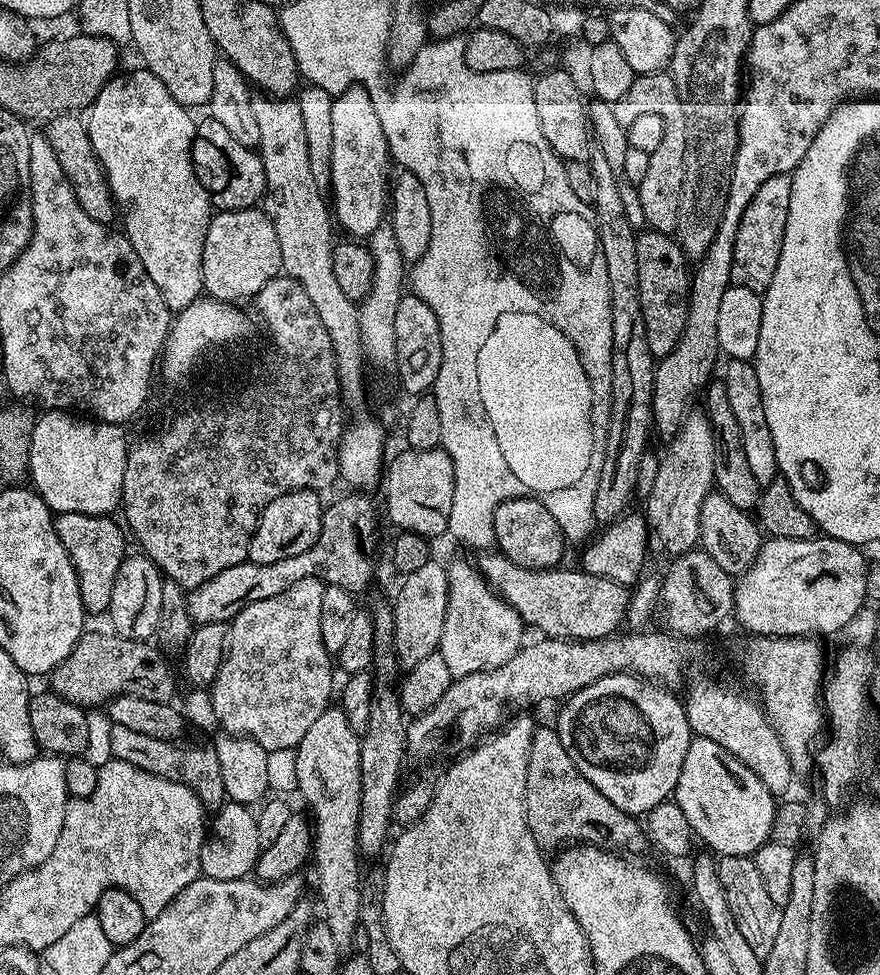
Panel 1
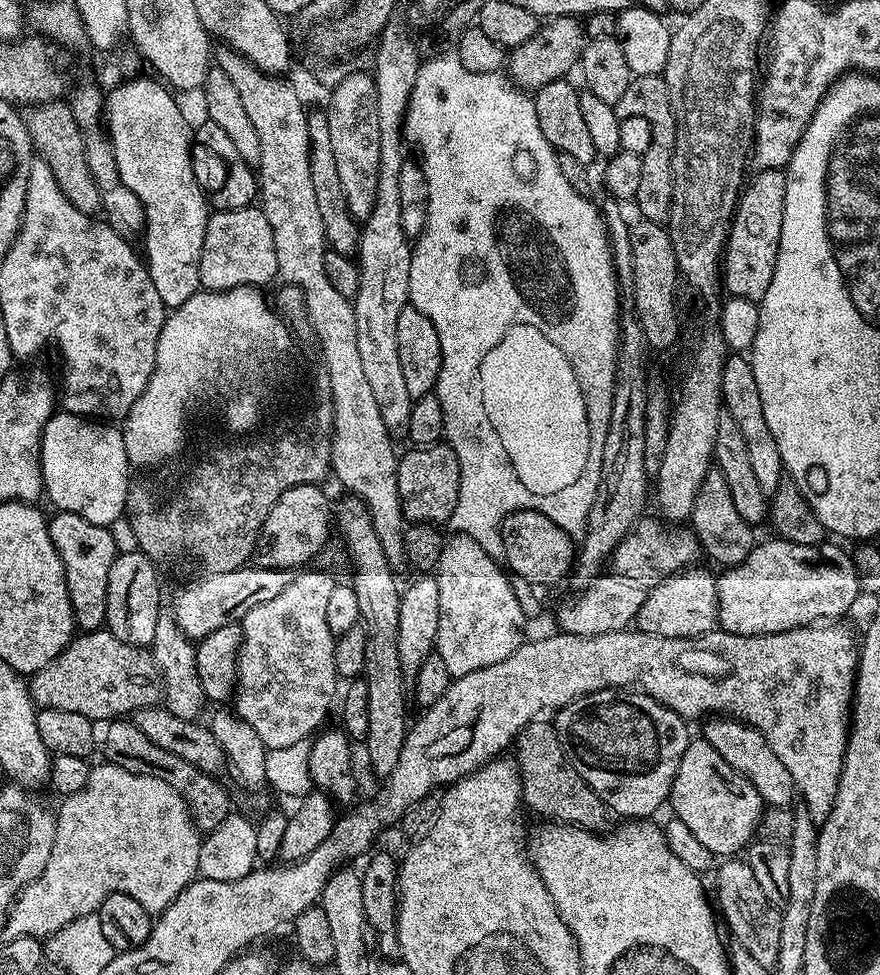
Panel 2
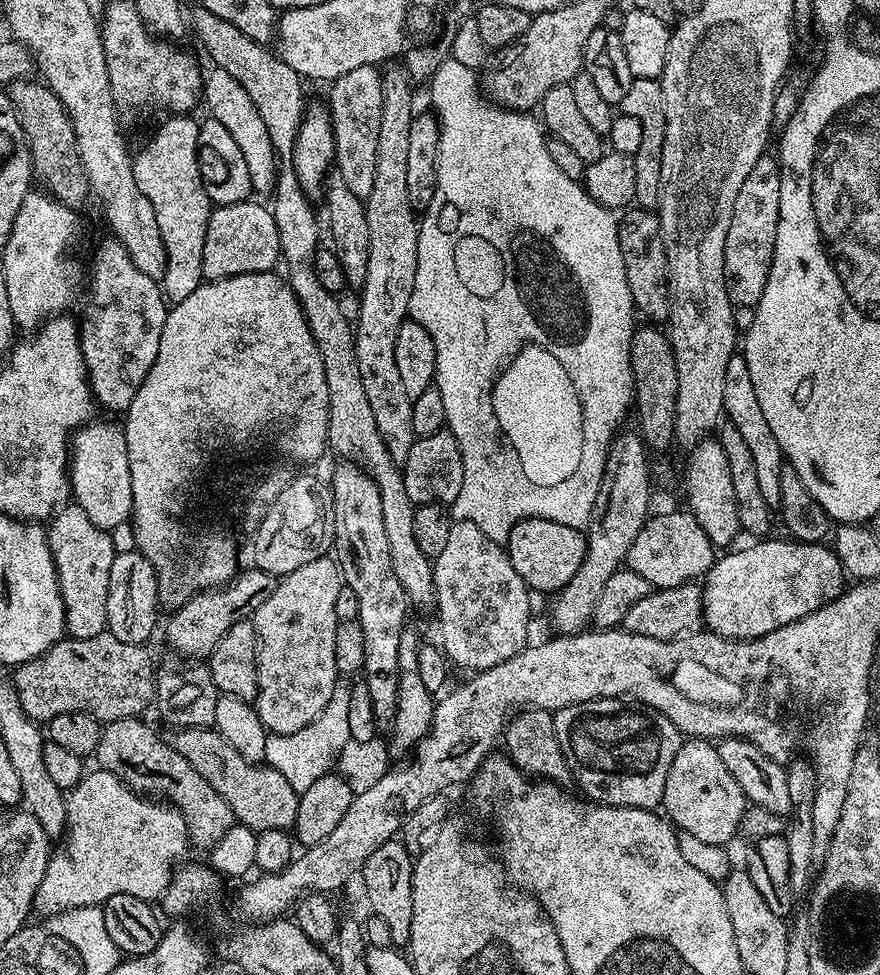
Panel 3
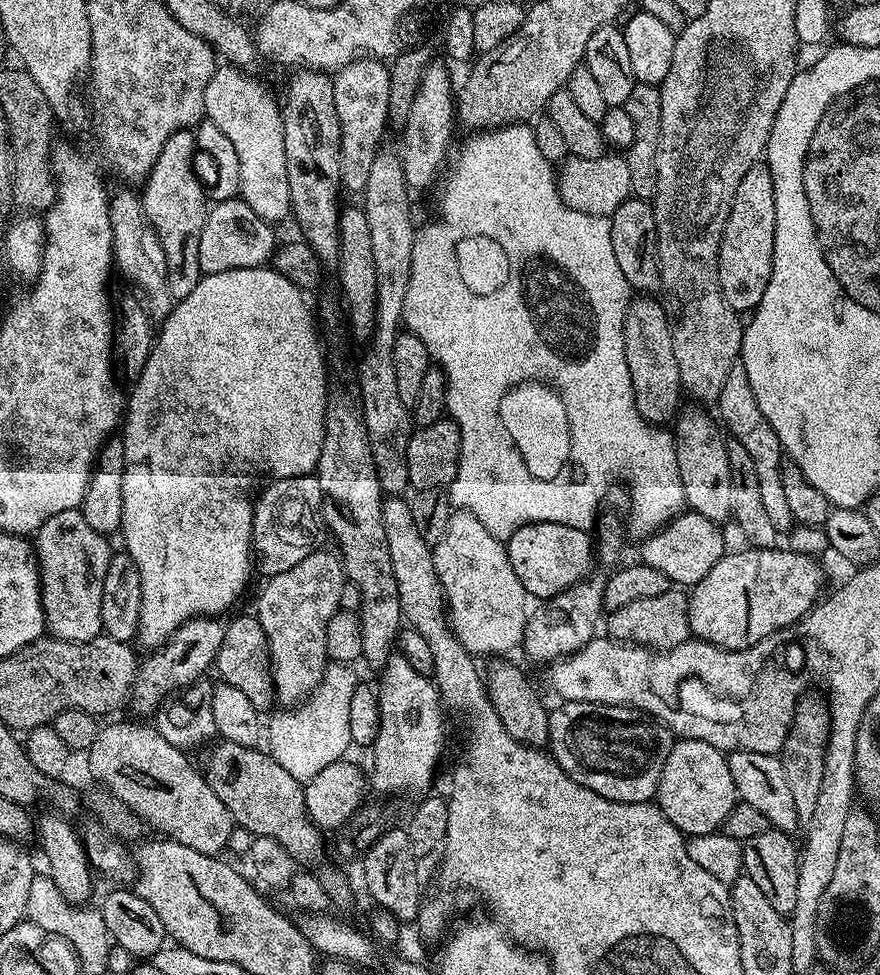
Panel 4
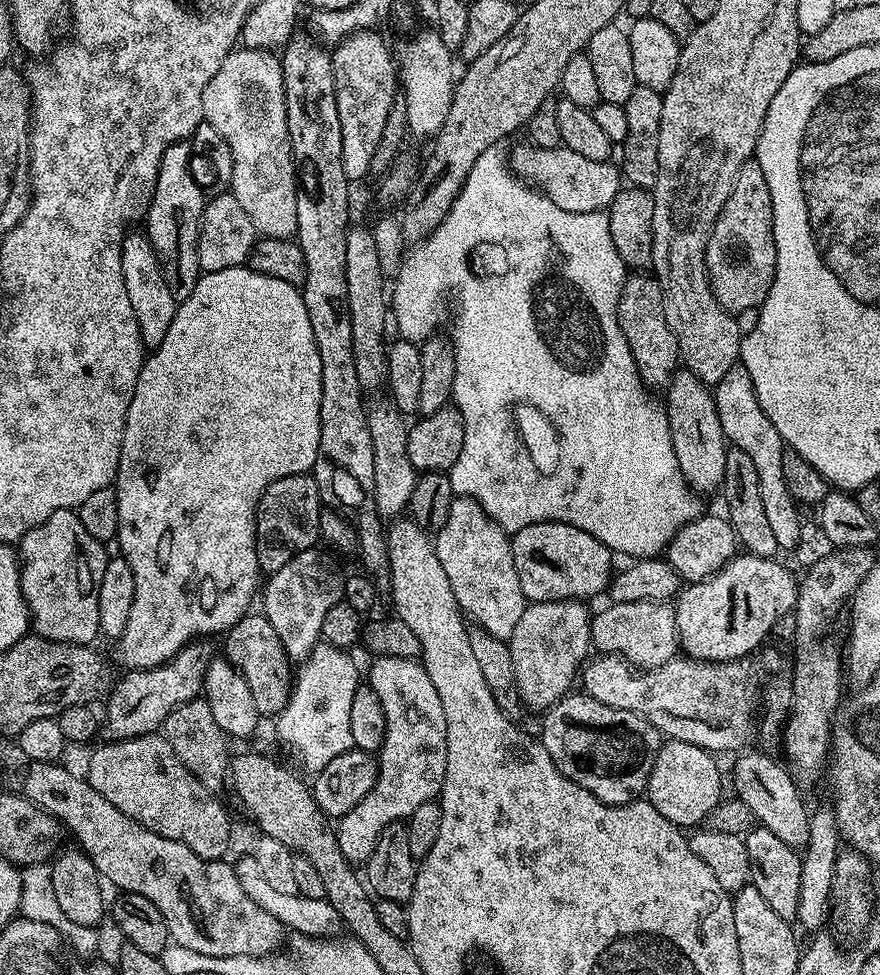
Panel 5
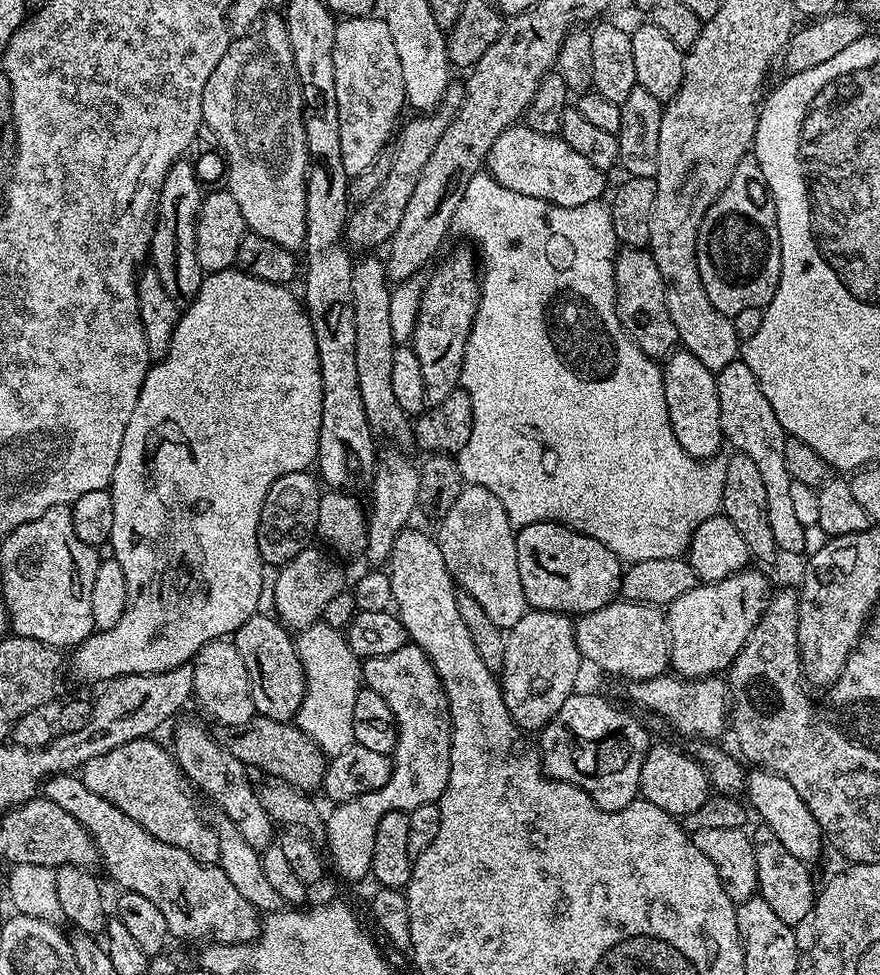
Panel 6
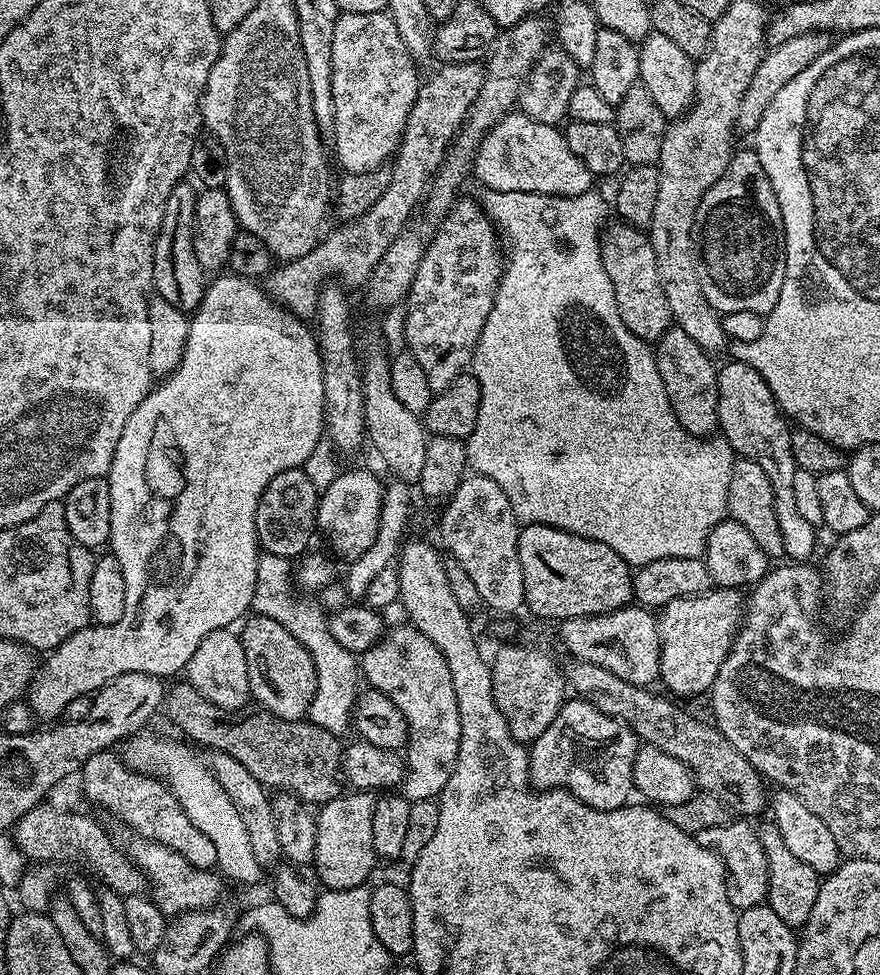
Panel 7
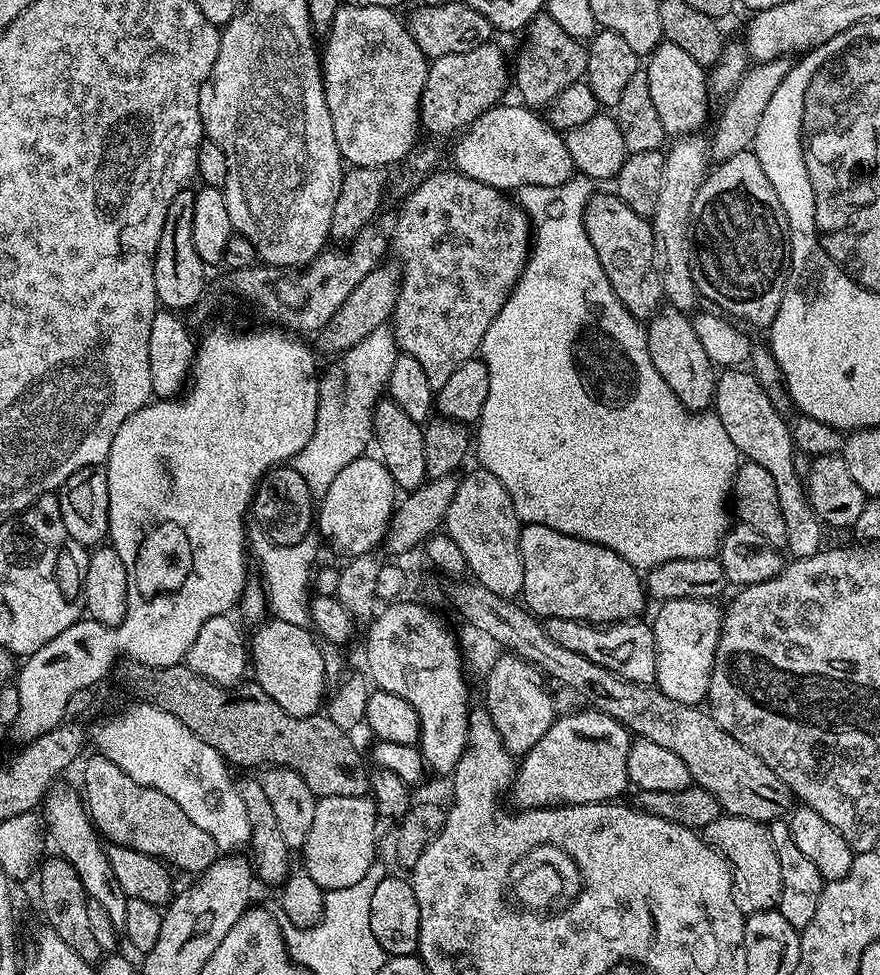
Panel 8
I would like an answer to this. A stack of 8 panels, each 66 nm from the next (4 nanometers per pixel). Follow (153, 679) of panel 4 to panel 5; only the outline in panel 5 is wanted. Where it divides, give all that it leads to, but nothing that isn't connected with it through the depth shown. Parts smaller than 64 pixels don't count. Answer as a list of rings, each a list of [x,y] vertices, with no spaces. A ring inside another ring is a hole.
[[[208,638],[189,640],[188,645],[165,664],[125,671],[125,676],[121,680],[119,677],[106,697],[109,737],[112,740],[129,740],[135,736],[153,735],[179,704],[197,699],[204,687],[204,674],[214,658],[212,643]]]

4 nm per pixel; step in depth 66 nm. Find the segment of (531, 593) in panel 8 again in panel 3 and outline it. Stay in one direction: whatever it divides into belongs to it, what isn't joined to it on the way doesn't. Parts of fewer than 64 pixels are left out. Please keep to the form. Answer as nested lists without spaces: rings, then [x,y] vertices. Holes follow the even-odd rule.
[[[542,518],[519,520],[508,535],[506,551],[514,570],[523,578],[533,593],[555,594],[578,574],[582,558],[586,554],[585,533],[578,528],[562,526],[562,522],[550,522]]]

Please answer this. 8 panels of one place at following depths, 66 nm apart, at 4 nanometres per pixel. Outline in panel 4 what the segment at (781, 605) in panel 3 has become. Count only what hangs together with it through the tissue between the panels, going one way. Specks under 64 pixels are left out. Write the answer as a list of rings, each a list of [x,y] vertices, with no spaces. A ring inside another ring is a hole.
[[[744,546],[741,552],[729,551],[691,589],[688,597],[688,630],[695,639],[713,644],[715,648],[729,648],[736,652],[739,648],[754,646],[780,628],[791,628],[799,625],[801,618],[811,612],[821,599],[820,587],[824,584],[824,572],[812,556],[804,552],[787,552],[783,546],[774,548],[754,548]]]

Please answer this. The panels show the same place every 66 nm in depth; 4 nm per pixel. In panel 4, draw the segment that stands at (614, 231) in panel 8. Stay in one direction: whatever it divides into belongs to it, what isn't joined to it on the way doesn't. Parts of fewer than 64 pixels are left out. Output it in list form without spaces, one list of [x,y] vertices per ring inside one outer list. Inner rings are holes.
[[[640,294],[630,301],[624,319],[624,345],[626,346],[626,367],[630,370],[630,382],[634,390],[634,402],[642,419],[648,424],[664,426],[675,421],[681,411],[680,396],[682,385],[678,374],[678,358],[674,358],[674,338],[672,328],[668,325],[668,309],[648,294]]]

